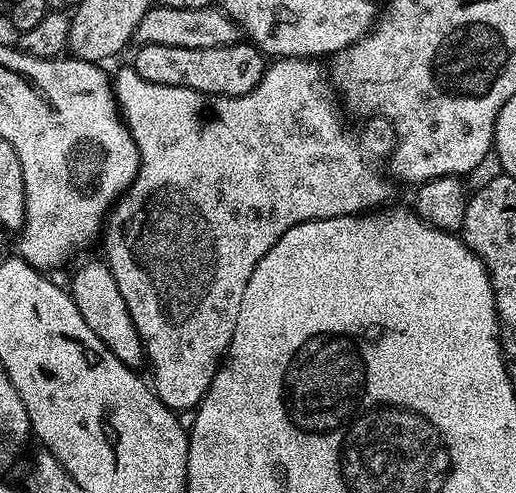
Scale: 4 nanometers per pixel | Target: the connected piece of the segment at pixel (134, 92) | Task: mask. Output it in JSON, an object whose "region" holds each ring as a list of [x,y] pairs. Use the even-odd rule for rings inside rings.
{"region":[[[282,57],[274,60],[272,64],[266,68],[265,74],[259,79],[259,83],[251,91],[247,91],[247,95],[239,95],[238,97],[215,95],[214,93],[200,93],[191,87],[171,87],[163,83],[151,83],[147,79],[140,77],[132,67],[125,67],[125,69],[119,70],[117,77],[115,73],[115,76],[112,78],[111,88],[114,97],[117,98],[117,108],[121,111],[121,120],[125,122],[130,135],[135,139],[135,147],[139,151],[139,159],[141,162],[139,163],[139,171],[135,175],[135,179],[129,184],[129,188],[117,198],[113,208],[109,210],[108,218],[103,226],[103,241],[105,237],[105,254],[103,254],[103,260],[105,264],[109,266],[111,275],[115,275],[115,283],[119,283],[119,295],[123,295],[123,303],[127,303],[127,311],[131,313],[131,323],[135,323],[135,331],[139,333],[141,345],[145,349],[145,361],[147,365],[153,368],[153,377],[151,376],[153,392],[156,393],[158,399],[171,410],[182,411],[181,409],[189,409],[188,411],[193,411],[201,404],[202,399],[205,397],[205,392],[209,390],[209,384],[213,382],[213,376],[217,374],[217,369],[220,367],[225,354],[229,352],[231,335],[235,335],[235,319],[239,319],[239,303],[243,303],[243,291],[247,288],[247,279],[251,279],[251,271],[255,271],[259,259],[263,259],[263,255],[267,255],[267,251],[271,251],[271,247],[275,247],[275,243],[288,229],[304,221],[318,221],[319,219],[331,219],[332,217],[351,217],[366,211],[376,210],[388,202],[385,200],[389,197],[390,178],[383,172],[383,162],[392,154],[393,147],[397,143],[397,133],[393,130],[393,125],[386,117],[370,116],[368,120],[366,120],[369,122],[367,122],[358,133],[352,133],[352,131],[341,122],[342,110],[340,108],[337,110],[336,107],[333,106],[335,90],[332,84],[326,80],[326,70],[322,68],[322,66],[320,69],[317,65],[320,64],[318,64],[316,60],[303,57]]]}

